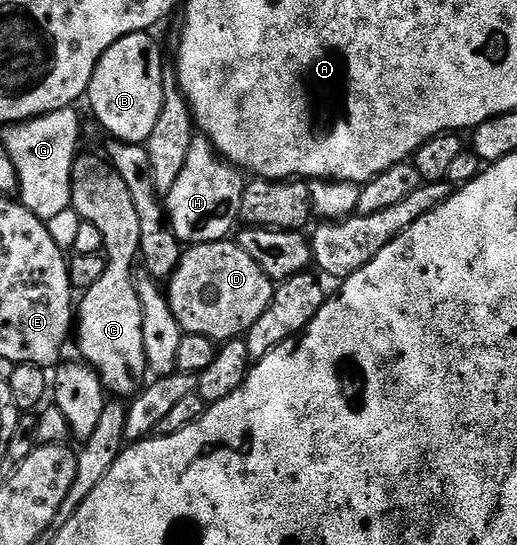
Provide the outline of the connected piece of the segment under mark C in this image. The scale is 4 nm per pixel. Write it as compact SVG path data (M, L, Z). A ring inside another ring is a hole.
M77 155L72 170L72 211L76 212L85 224L98 226L98 234L102 234L104 243L103 255L108 261L106 270L102 270L102 278L94 282L78 300L78 319L74 324L74 340L80 343L79 355L83 363L89 364L100 376L105 389L113 397L131 398L145 387L144 375L150 372L146 346L144 345L144 315L142 302L136 289L136 280L132 276L132 267L137 267L142 242L142 226L138 223L138 210L134 210L134 201L130 198L130 190L126 182L112 169L107 159L96 156Z

